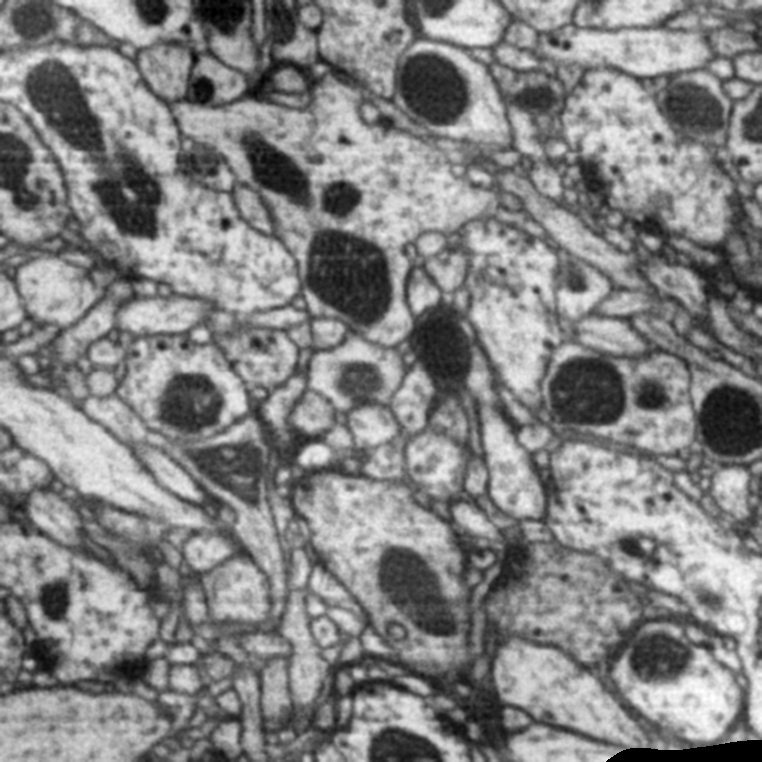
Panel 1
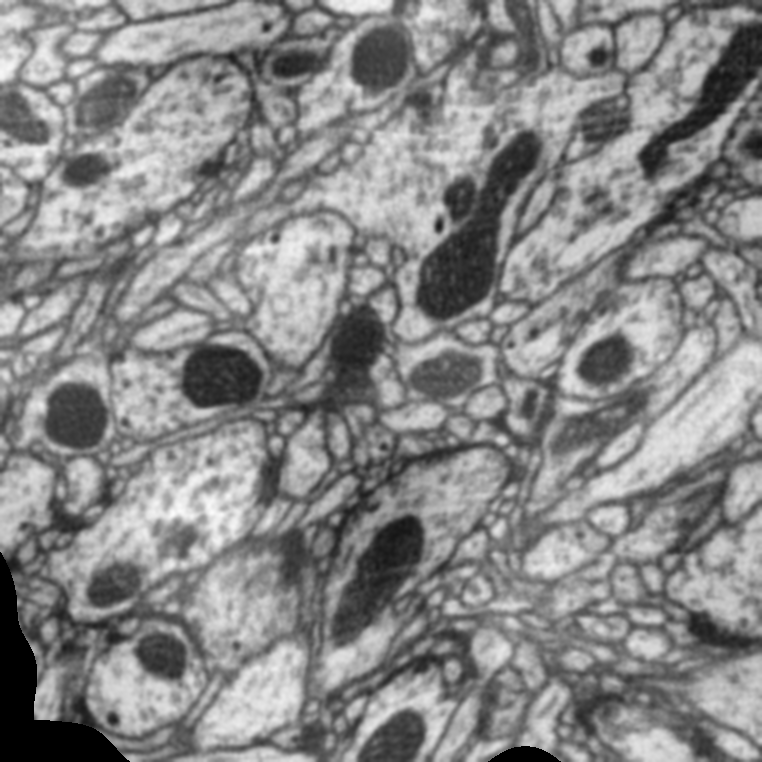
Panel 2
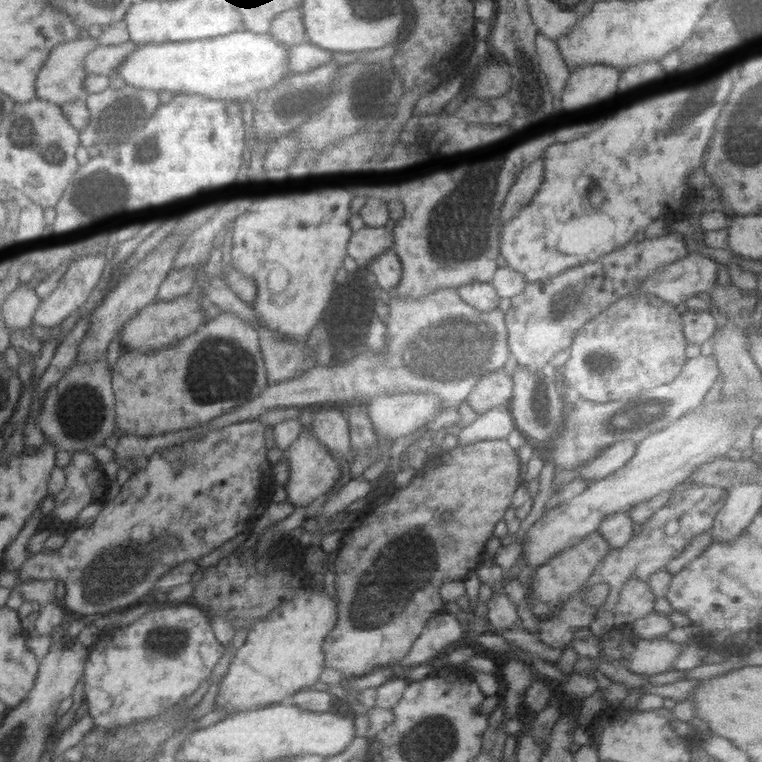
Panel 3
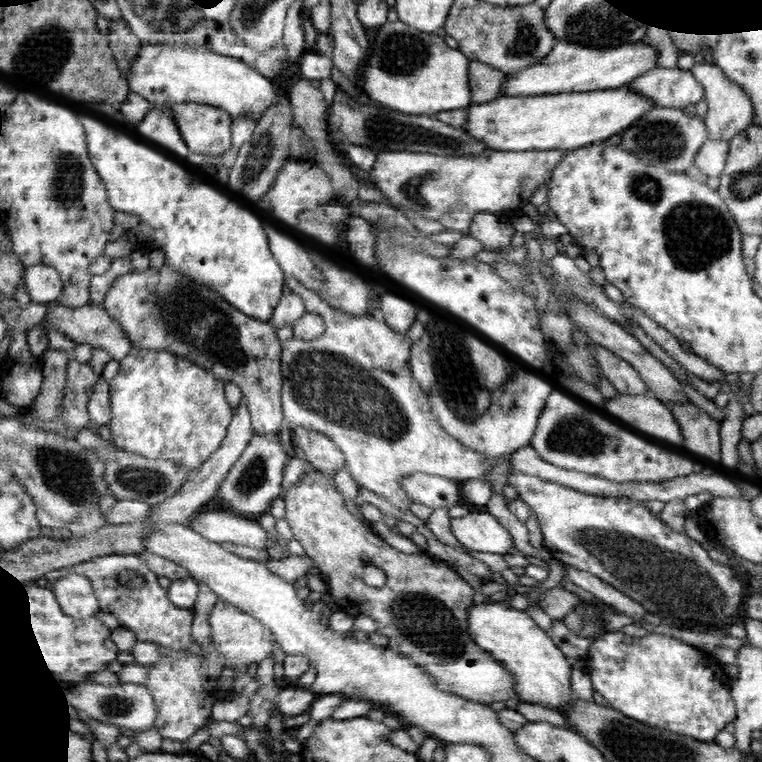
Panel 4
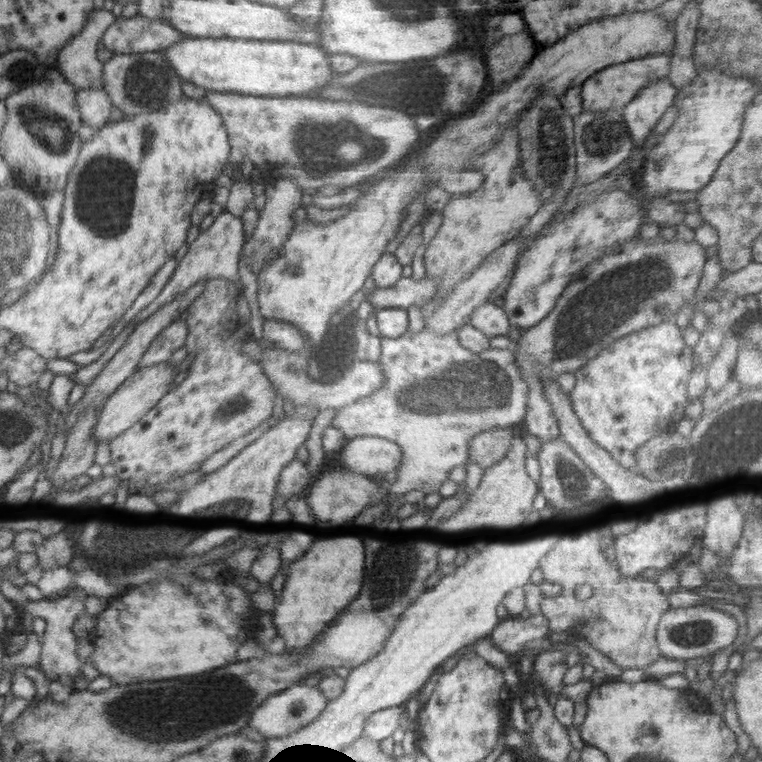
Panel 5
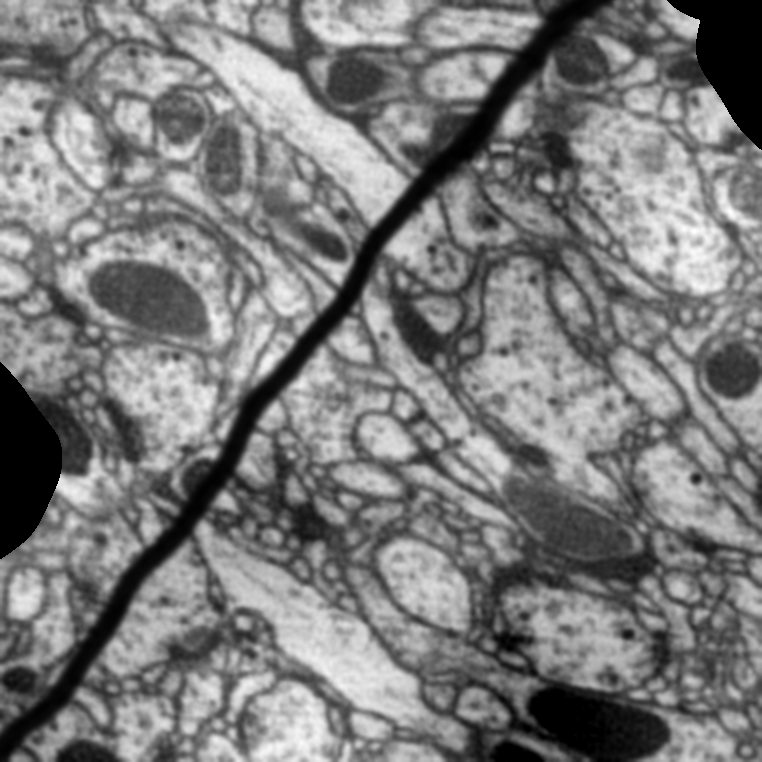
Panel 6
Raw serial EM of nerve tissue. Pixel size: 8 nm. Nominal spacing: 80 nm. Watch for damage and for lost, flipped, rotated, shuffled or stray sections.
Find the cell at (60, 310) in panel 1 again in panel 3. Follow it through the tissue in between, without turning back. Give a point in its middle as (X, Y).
(751, 238)

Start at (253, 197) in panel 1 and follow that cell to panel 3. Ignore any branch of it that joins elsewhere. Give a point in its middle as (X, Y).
(528, 180)

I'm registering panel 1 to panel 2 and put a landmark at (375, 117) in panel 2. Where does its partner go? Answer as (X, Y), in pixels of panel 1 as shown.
(436, 140)

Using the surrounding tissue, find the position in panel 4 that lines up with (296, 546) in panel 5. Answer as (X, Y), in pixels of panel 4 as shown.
(526, 600)

